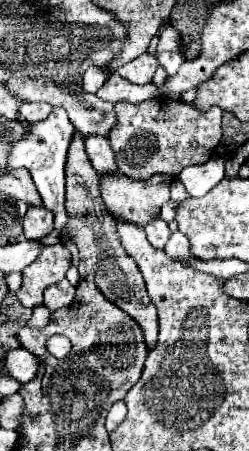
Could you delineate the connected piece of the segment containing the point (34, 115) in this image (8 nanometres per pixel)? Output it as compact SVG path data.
M22 102L18 112L20 112L20 118L24 118L30 124L34 124L34 122L44 120L52 112L52 106L50 104L28 104L28 102Z

